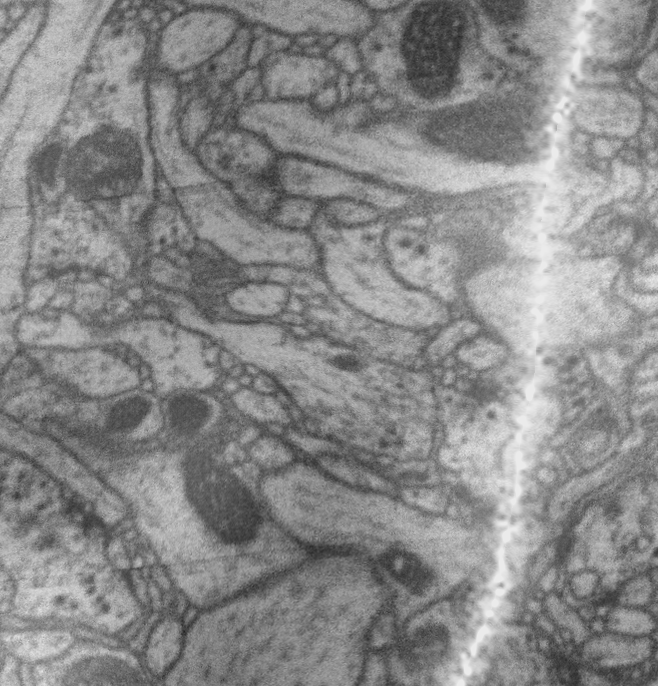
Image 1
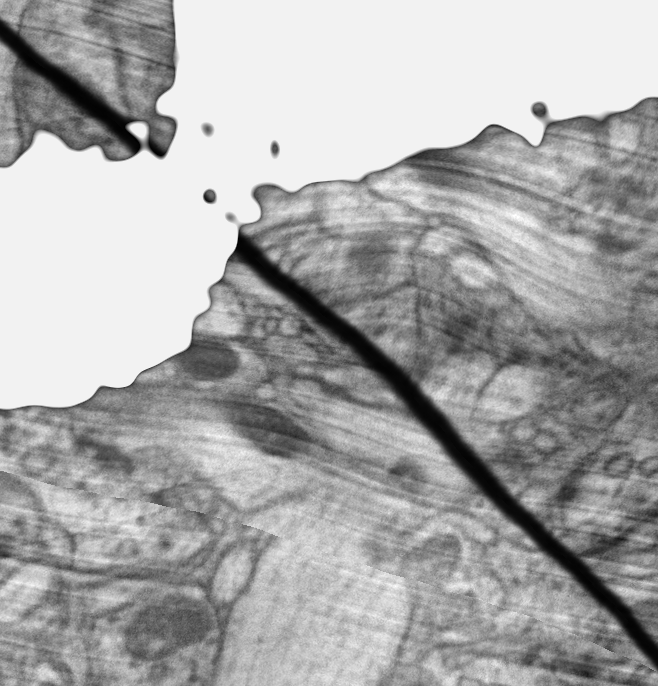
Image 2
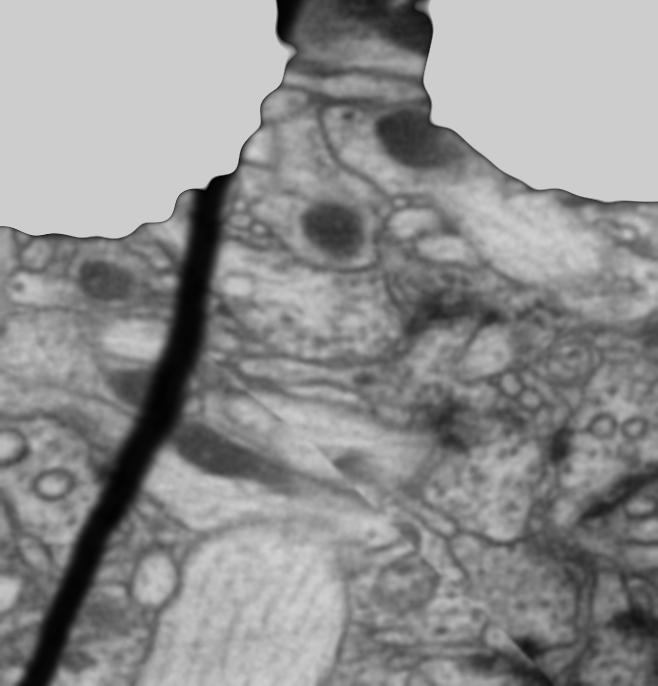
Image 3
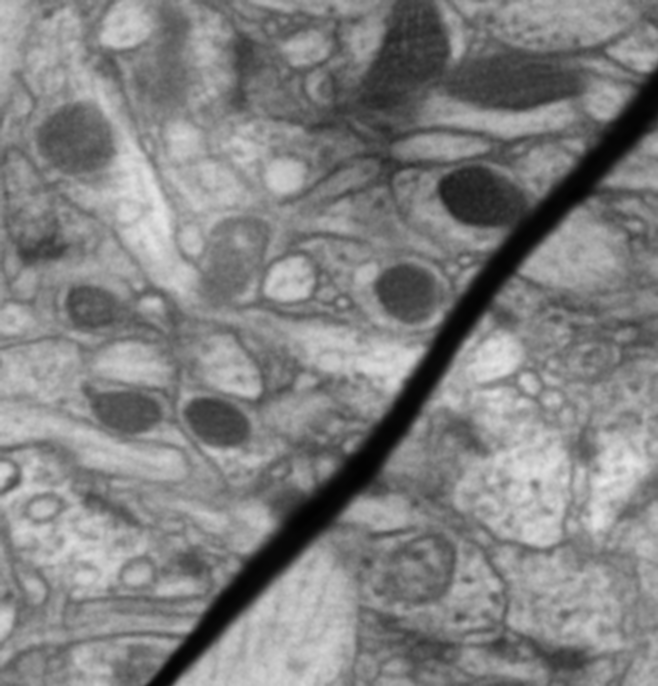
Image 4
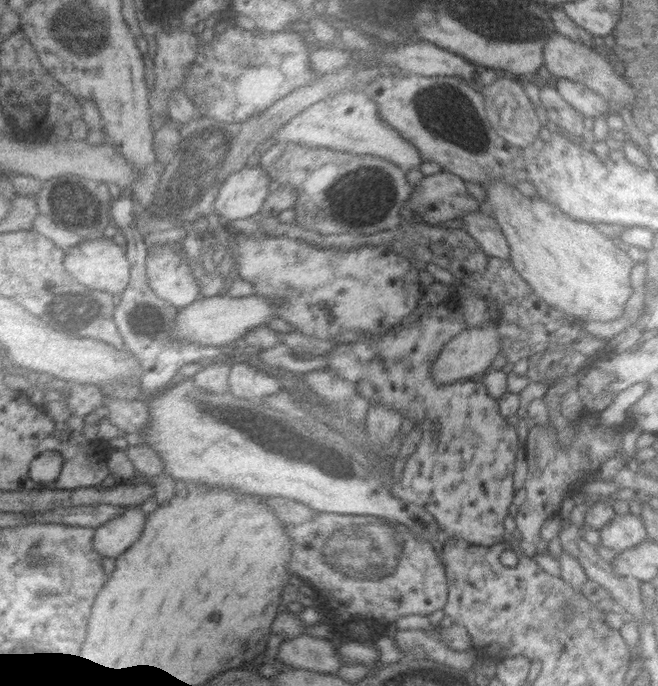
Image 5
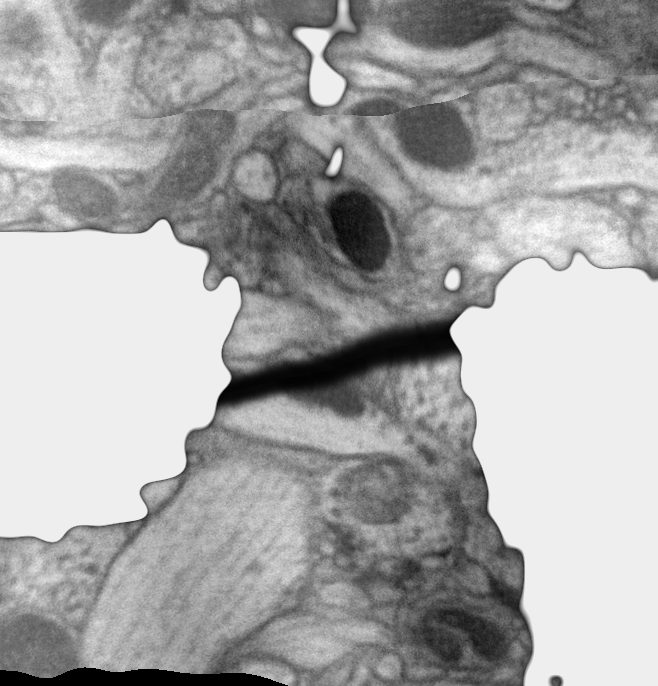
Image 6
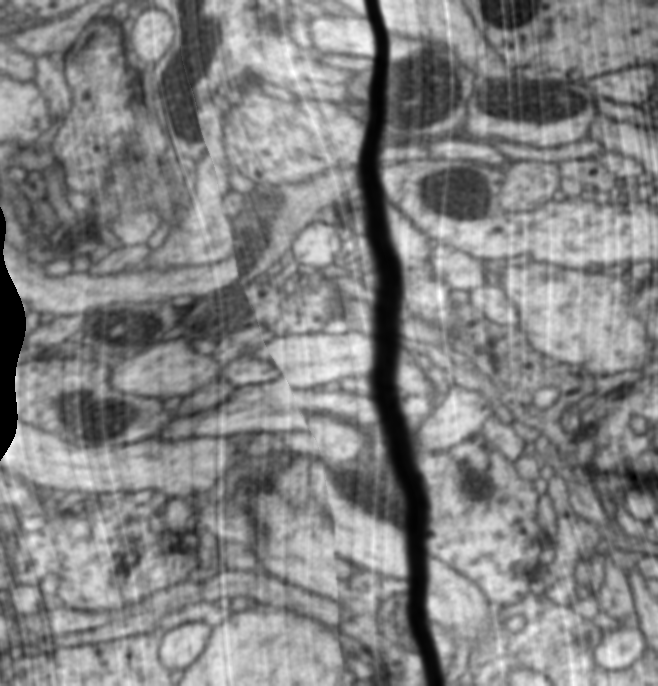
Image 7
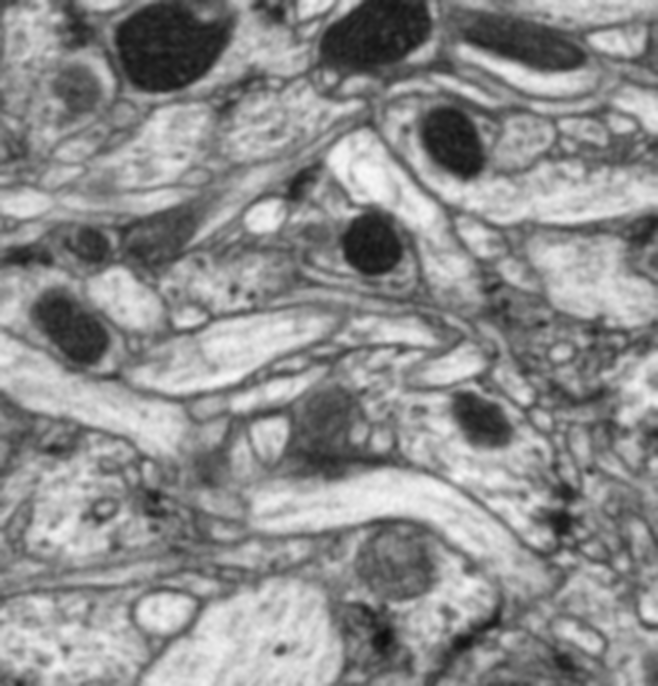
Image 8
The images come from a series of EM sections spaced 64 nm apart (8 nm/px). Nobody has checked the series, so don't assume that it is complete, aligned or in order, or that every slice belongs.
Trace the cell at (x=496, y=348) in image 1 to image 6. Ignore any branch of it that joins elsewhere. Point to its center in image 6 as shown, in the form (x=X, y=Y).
(x=483, y=256)

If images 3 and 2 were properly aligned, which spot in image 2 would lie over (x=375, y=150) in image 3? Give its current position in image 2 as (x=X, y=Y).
(x=406, y=179)

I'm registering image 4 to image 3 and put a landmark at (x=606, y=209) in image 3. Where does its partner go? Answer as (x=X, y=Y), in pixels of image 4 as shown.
(x=612, y=200)

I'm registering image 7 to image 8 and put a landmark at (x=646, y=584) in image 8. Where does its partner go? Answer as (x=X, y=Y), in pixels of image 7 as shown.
(x=610, y=627)

